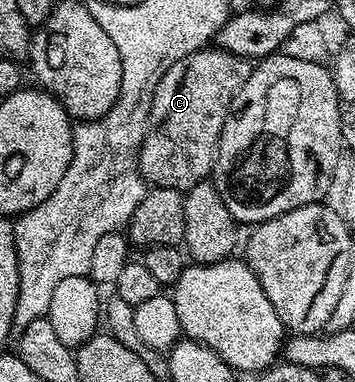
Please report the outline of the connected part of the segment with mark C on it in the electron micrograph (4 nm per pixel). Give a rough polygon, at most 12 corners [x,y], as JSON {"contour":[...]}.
{"contour":[[216,45],[154,89],[140,176],[187,193],[211,176],[252,69]]}

